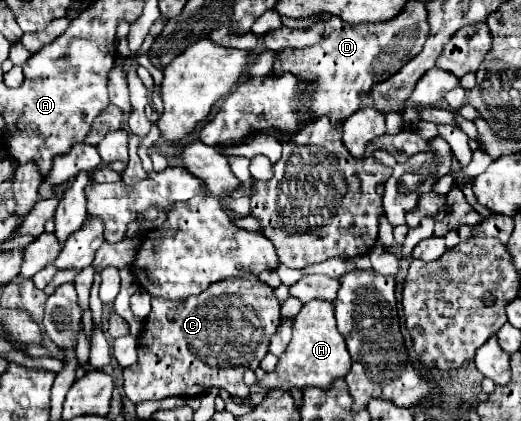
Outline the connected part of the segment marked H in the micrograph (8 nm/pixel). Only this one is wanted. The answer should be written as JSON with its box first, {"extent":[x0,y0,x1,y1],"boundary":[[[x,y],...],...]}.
{"extent":[260,301,350,389],"boundary":[[[312,301],[302,305],[300,313],[294,317],[294,335],[286,351],[280,355],[278,365],[266,377],[260,379],[262,387],[270,389],[330,389],[332,383],[340,377],[346,377],[350,371],[350,355],[344,343],[344,337],[336,331],[336,319],[332,315],[332,303]]]}

